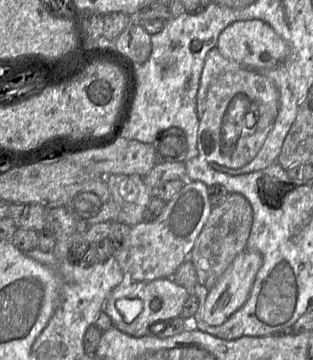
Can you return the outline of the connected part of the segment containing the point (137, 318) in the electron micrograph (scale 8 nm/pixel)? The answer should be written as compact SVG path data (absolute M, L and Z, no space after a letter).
M172 278L143 282L126 281L110 293L103 312L112 319L114 327L120 331L133 337L142 337L149 335L152 324L181 315L183 305L189 295L190 292L185 287L176 284Z

